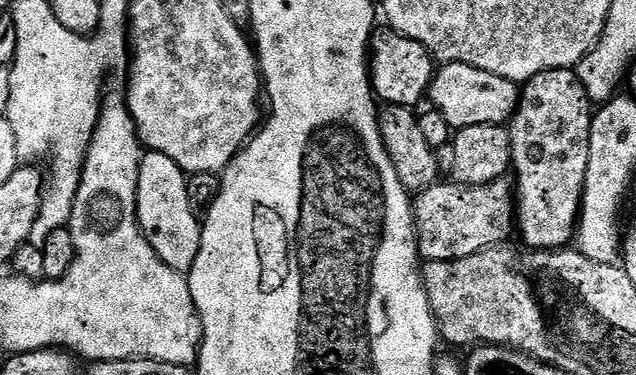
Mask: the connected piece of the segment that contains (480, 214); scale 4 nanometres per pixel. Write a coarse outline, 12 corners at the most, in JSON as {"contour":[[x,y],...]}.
{"contour":[[510,178],[440,181],[413,199],[426,262],[498,247],[517,227]]}

